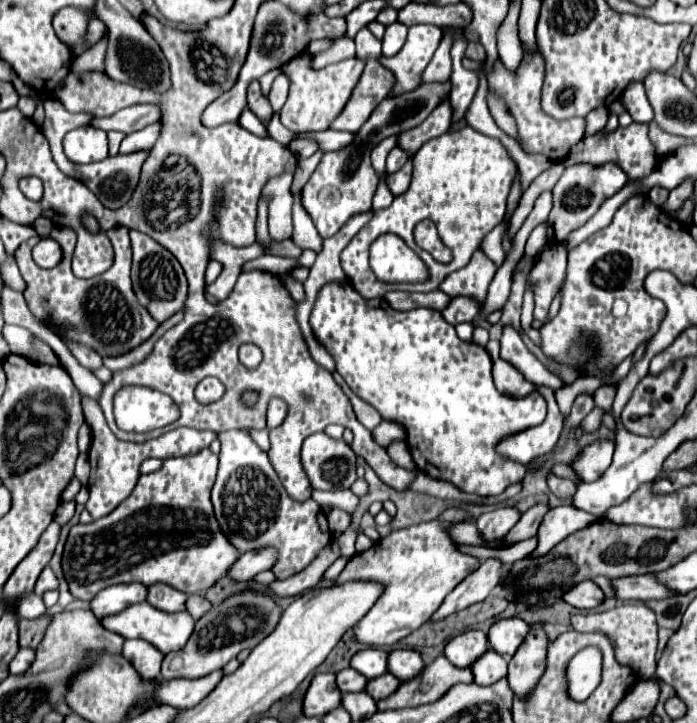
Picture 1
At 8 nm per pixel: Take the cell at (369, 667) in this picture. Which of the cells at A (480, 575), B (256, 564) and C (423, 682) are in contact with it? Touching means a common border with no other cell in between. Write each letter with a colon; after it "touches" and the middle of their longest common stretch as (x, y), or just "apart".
A: apart
B: apart
C: apart

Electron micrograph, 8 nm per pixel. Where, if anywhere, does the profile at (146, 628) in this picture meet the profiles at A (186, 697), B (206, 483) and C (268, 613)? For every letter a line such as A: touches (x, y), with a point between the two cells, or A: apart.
A: apart
B: apart
C: touches (186, 641)

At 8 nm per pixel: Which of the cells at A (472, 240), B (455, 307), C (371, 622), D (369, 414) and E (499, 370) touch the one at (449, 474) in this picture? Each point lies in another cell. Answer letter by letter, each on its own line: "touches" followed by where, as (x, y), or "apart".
A: touches (360, 293)
B: touches (446, 320)
C: apart
D: touches (358, 395)
E: touches (507, 394)

